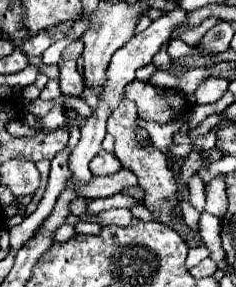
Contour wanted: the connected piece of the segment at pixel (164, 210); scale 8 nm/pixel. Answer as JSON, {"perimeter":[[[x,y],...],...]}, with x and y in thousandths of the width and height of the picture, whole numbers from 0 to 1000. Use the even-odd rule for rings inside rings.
{"perimeter":[[[517,345],[517,359],[500,366],[500,380],[483,380],[483,394],[466,401],[458,415],[458,463],[483,477],[483,512],[492,512],[492,547],[508,554],[517,582],[551,589],[568,610],[585,610],[585,645],[610,659],[610,707],[627,714],[636,742],[653,749],[661,770],[678,777],[703,777],[720,784],[729,798],[746,798],[763,812],[763,826],[780,826],[780,840],[805,854],[805,861],[847,861],[856,854],[856,826],[847,826],[847,798],[805,798],[788,784],[788,770],[763,756],[763,749],[737,749],[746,721],[754,721],[754,645],[746,645],[746,624],[703,568],[703,540],[686,526],[669,526],[661,512],[576,512],[593,491],[593,477],[576,477],[576,366],[542,345]],[[695,693],[729,693],[729,707],[712,707],[712,721],[695,721]]]}

